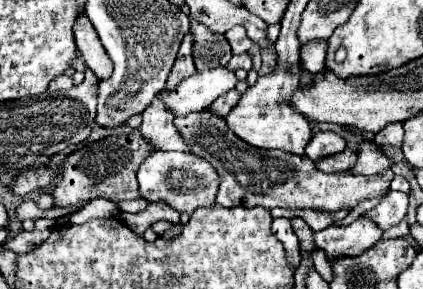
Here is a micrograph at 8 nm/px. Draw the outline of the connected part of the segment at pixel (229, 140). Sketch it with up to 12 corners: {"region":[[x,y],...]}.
{"region":[[210,109],[174,119],[222,207],[352,209],[382,175],[256,149]]}

